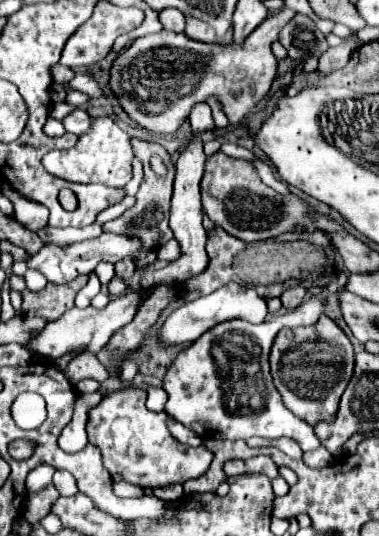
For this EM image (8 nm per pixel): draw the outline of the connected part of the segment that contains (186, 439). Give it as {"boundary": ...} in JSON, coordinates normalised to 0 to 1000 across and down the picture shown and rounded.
{"boundary":[[[446,780],[446,791],[441,791],[441,795],[446,795],[451,810],[456,810],[472,825],[483,825],[483,828],[493,828],[493,832],[525,832],[525,828],[536,828],[536,821],[530,821],[520,810],[509,810],[509,802],[478,795],[467,784]]]}

